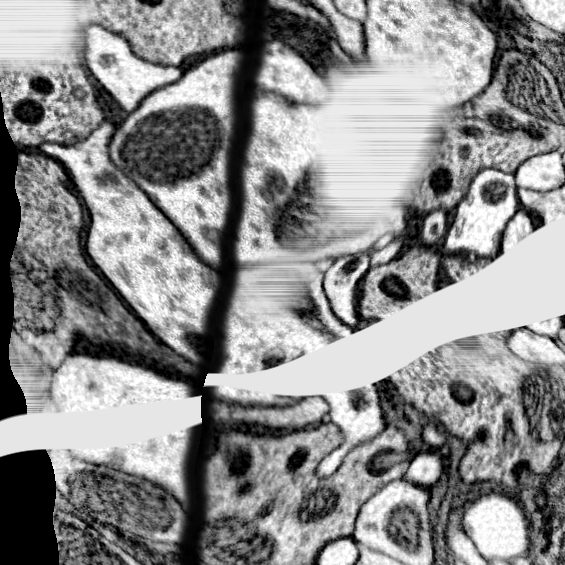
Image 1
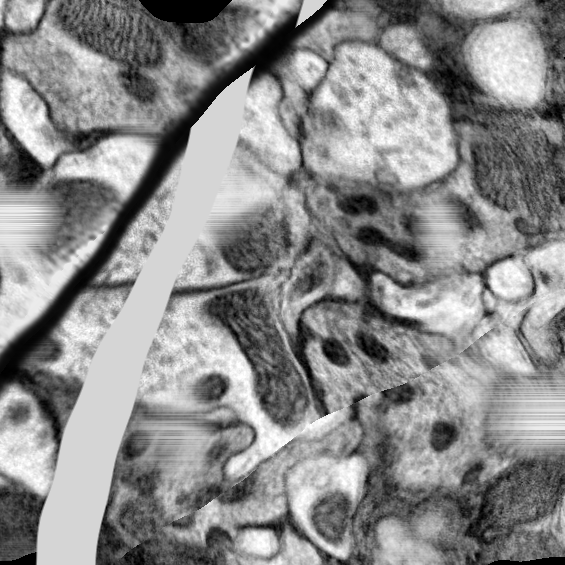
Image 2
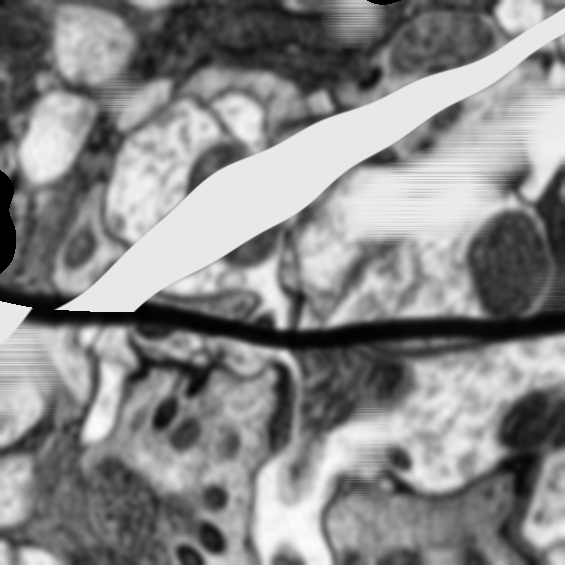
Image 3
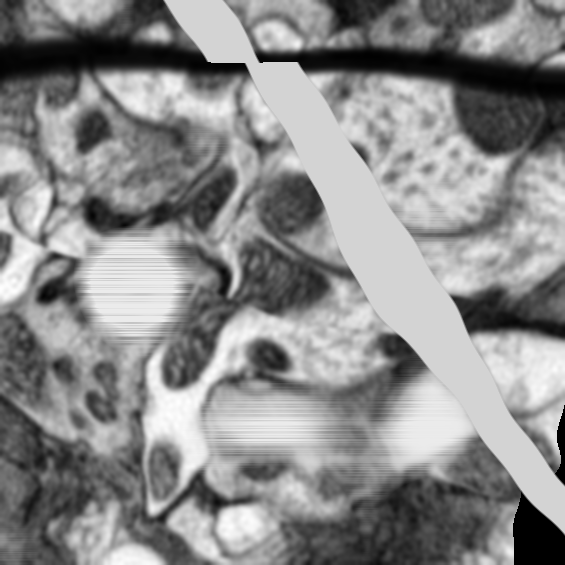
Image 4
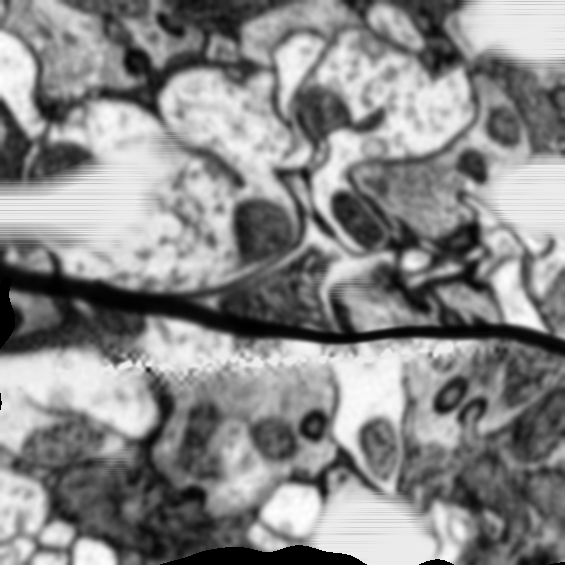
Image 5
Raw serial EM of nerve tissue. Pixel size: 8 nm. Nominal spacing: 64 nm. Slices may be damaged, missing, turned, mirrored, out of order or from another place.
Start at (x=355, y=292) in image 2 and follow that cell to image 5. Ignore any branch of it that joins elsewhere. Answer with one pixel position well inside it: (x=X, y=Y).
(x=411, y=259)

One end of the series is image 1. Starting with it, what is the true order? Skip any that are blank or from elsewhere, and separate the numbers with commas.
1, 2, 4, 5, 3

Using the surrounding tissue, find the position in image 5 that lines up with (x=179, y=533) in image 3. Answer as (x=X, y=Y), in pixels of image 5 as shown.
(x=480, y=386)

